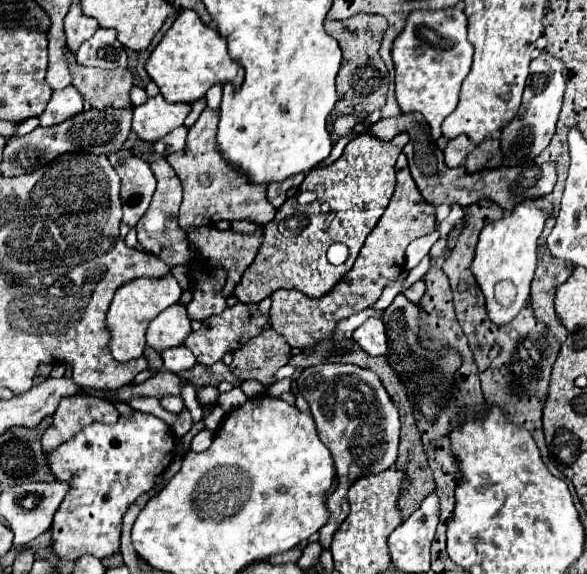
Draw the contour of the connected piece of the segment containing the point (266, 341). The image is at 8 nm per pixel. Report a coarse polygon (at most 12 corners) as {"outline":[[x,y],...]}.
{"outline":[[273,328],[233,352],[231,372],[265,388],[291,358]]}

